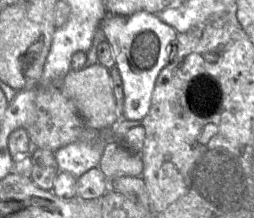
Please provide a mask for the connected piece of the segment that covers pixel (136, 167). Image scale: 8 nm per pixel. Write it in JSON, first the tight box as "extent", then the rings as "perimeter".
{"extent":[98,142,143,181],"perimeter":[[[110,142],[104,148],[98,168],[108,181],[123,176],[137,177],[143,172],[143,161],[121,143]]]}

